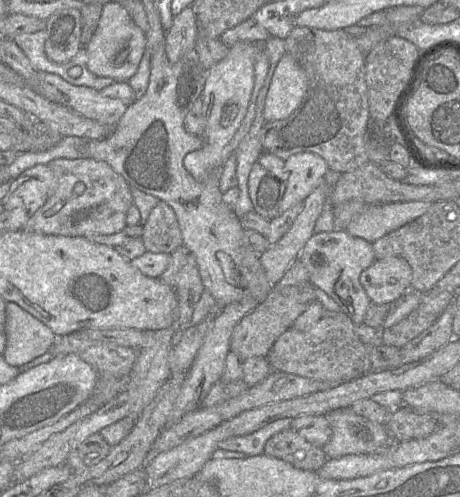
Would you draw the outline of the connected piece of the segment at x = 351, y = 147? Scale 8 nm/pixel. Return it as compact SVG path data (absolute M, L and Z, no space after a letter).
M295 26L285 40L286 53L298 63L307 79L306 93L296 110L286 119L266 122L260 142L263 152L271 153L283 161L291 155L312 152L321 156L332 172L343 174L370 162L366 150L369 98L365 81L366 55L359 49L356 37L345 30L326 31Z

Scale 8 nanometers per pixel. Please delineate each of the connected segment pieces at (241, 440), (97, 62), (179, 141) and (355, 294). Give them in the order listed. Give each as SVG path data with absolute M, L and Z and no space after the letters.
M283 418L272 421L251 434L225 439L219 442L218 449L242 452L249 457L261 455L267 440L275 434L289 429L292 419L293 418Z
M107 1L98 26L86 46L89 71L115 81L127 81L136 73L145 50L146 34L133 22L121 3Z
M164 41L151 54L150 79L144 96L128 105L107 137L98 141L85 140L82 144L82 154L83 158L105 161L126 180L130 187L150 194L172 208L181 230L183 245L194 255L205 289L211 293L217 304L223 307L238 302L246 296L262 300L268 296L272 288L260 263L260 254L252 249L245 236L241 219L222 200L218 175L207 182L198 182L183 165L184 157L203 145L202 137L186 131L184 119L193 103L202 96L206 72L196 48L172 63L166 56Z
M344 229L314 233L306 242L298 260L306 267L315 289L325 292L354 325L361 325L370 307L370 300L360 285L359 278L374 262L372 244L361 238L351 237Z

